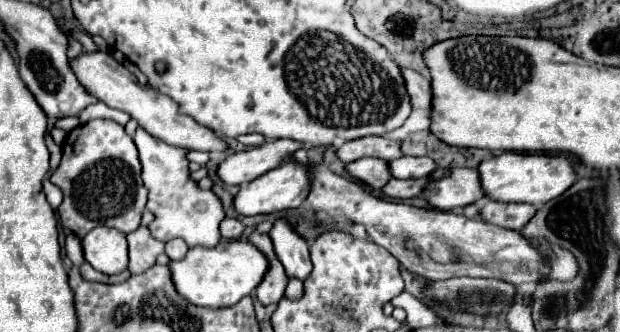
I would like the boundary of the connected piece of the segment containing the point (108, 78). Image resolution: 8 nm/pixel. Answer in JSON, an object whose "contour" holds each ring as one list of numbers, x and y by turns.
{"contour":[[102,51,84,53,80,59,72,61,70,67,76,73,78,81,94,97,104,101,108,107,128,113,132,119,140,123,142,129,146,129,156,139,166,141,168,145,174,145,174,147,184,147,184,149,194,149,194,151,226,151,228,149,228,143,220,139,216,133,212,133,212,129,196,123,188,115,180,115,176,101,172,101,168,95,162,95,148,85,140,85,138,79,122,63,114,61,110,53,102,53]]}

